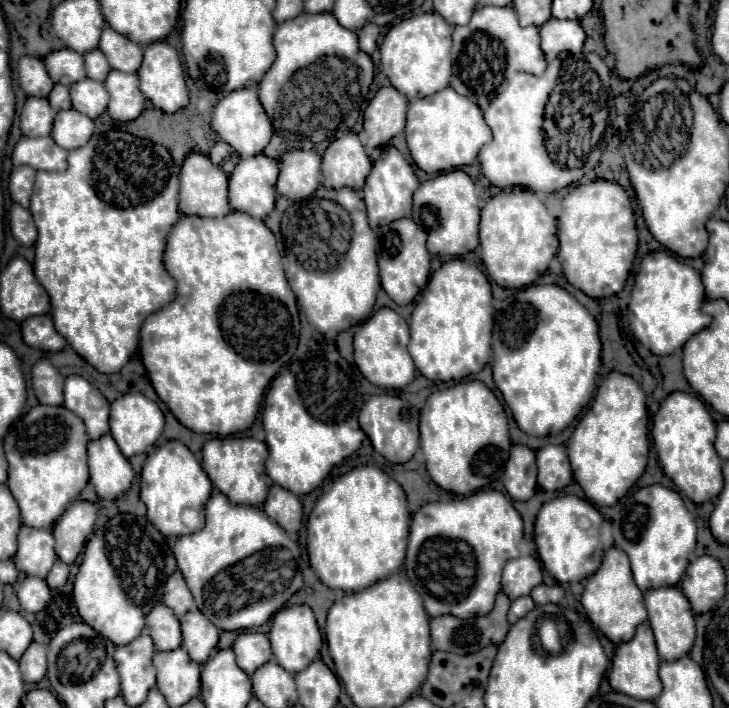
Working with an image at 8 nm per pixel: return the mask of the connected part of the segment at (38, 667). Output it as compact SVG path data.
M31 642L31 646L25 650L23 658L19 660L19 668L21 668L25 682L37 684L47 672L47 650L45 650L45 646Z

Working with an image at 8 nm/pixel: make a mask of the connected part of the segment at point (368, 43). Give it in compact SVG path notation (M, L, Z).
M367 24L365 28L359 28L357 30L357 36L359 36L359 46L363 52L367 54L373 54L375 48L377 48L377 38L379 38L379 26L375 24Z

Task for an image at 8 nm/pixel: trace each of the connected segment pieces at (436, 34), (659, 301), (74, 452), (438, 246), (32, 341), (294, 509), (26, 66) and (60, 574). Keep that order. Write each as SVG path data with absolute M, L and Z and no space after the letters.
M437 12L411 16L393 26L380 45L380 68L387 74L391 84L405 94L409 100L431 96L449 86L451 80L451 32L449 26Z
M649 252L641 262L631 292L629 302L629 312L633 314L633 318L629 318L631 330L635 338L653 354L657 356L673 354L677 348L685 346L693 332L701 332L701 328L709 326L711 316L705 316L701 312L703 302L705 290L699 272L679 262L669 252Z
M39 404L13 424L3 440L3 448L9 462L7 486L19 504L23 524L51 530L69 502L77 500L89 482L87 442L89 436L83 420L65 406Z
M463 170L439 174L423 182L413 196L413 220L429 232L427 250L435 256L463 256L479 246L479 198Z
M49 314L27 318L21 324L21 334L29 346L45 350L45 352L59 352L67 344L65 338L57 334L57 330L53 328L53 320Z
M273 484L269 490L269 496L263 504L263 510L271 520L281 524L281 528L287 534L299 532L301 520L303 520L303 508L301 508L299 498L293 492Z
M23 56L19 60L17 74L19 74L19 86L23 88L23 92L27 96L37 96L37 98L49 96L49 92L53 88L53 80L49 78L41 58Z
M57 560L45 580L47 580L49 588L59 588L59 586L63 586L67 582L67 578L69 578L69 566L65 562Z

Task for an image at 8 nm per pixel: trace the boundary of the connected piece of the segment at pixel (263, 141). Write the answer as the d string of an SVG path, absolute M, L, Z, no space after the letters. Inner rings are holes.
M241 88L237 92L229 92L225 94L215 110L213 110L213 122L211 122L213 130L221 136L221 140L225 140L239 156L257 156L263 152L263 148L269 144L271 136L273 136L273 126L269 124L269 118L265 116L265 110L261 108L259 96L257 96L257 88Z

